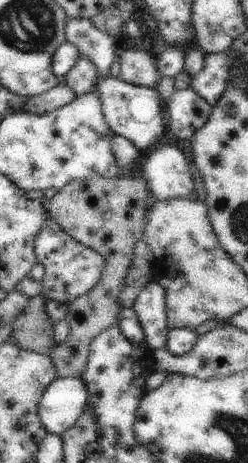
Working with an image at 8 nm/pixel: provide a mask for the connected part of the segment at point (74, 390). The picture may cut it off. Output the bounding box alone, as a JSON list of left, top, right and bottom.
[38,377,87,436]

